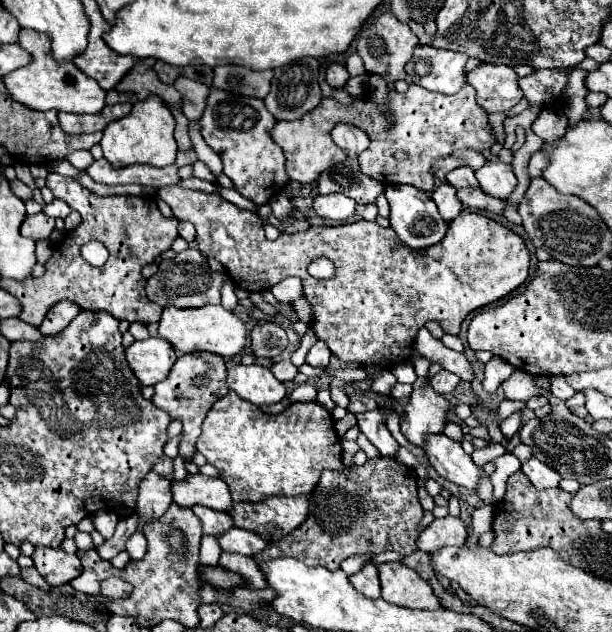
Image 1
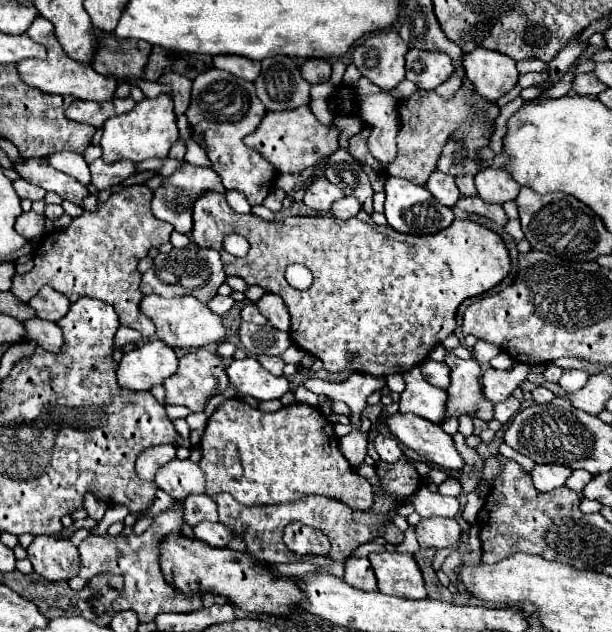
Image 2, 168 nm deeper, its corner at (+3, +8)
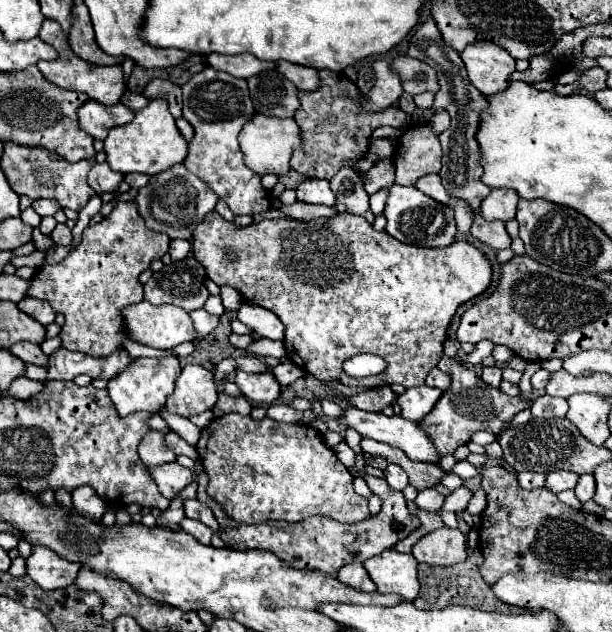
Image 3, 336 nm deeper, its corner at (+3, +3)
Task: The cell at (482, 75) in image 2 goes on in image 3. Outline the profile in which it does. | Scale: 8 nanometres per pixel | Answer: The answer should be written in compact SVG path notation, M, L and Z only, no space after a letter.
M472 43L462 51L462 61L468 79L482 95L494 95L508 87L508 77L514 71L514 59L496 43Z

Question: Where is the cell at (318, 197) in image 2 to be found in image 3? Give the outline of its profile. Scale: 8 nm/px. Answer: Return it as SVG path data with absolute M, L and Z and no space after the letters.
M306 179L296 187L298 199L304 203L314 203L314 205L336 205L336 195L330 189L330 183L326 179Z

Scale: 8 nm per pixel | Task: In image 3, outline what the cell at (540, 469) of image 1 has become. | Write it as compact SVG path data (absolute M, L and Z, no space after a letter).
M552 471L552 473L548 473L546 489L550 489L552 493L562 493L566 489L574 489L578 483L578 477L580 475L572 473L572 471Z

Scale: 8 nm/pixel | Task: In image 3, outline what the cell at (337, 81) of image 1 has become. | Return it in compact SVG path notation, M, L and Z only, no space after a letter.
M278 61L278 63L276 63L276 69L278 69L278 73L282 73L286 79L290 79L298 89L314 91L314 87L318 85L316 71L310 69L310 67L300 67L300 65L294 65L294 63L288 63L288 61Z

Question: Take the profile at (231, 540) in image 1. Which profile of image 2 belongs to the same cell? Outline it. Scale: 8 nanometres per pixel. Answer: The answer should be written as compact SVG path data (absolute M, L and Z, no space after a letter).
M200 522L198 526L194 526L194 534L196 538L204 540L206 544L214 546L214 548L226 548L228 542L234 538L234 532L224 526L222 522L210 524L210 522Z

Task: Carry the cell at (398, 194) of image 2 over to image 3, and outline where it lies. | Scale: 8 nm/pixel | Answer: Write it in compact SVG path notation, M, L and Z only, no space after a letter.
M392 185L390 197L384 209L384 215L388 219L386 233L394 239L416 245L416 247L448 247L456 239L456 221L452 215L452 207L442 205L424 193L420 193L416 187L404 187L404 185Z

